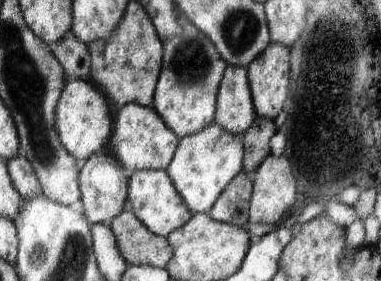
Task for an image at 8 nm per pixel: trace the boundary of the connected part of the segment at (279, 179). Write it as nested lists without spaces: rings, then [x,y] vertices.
[[[269,154],[263,159],[263,162],[261,162],[251,176],[253,178],[253,186],[248,223],[275,224],[277,220],[285,216],[289,208],[291,208],[295,200],[297,200],[295,196],[296,178],[292,173],[290,160],[285,155],[276,157]]]

